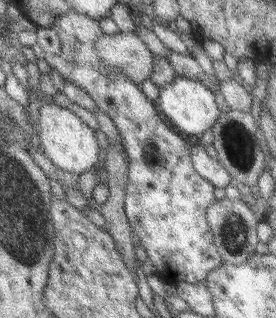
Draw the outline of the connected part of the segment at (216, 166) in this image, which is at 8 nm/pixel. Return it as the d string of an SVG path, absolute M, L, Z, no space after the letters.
M187 145L193 171L214 188L224 188L229 184L230 175L224 170L221 163L216 159L209 157L203 150L203 145Z

